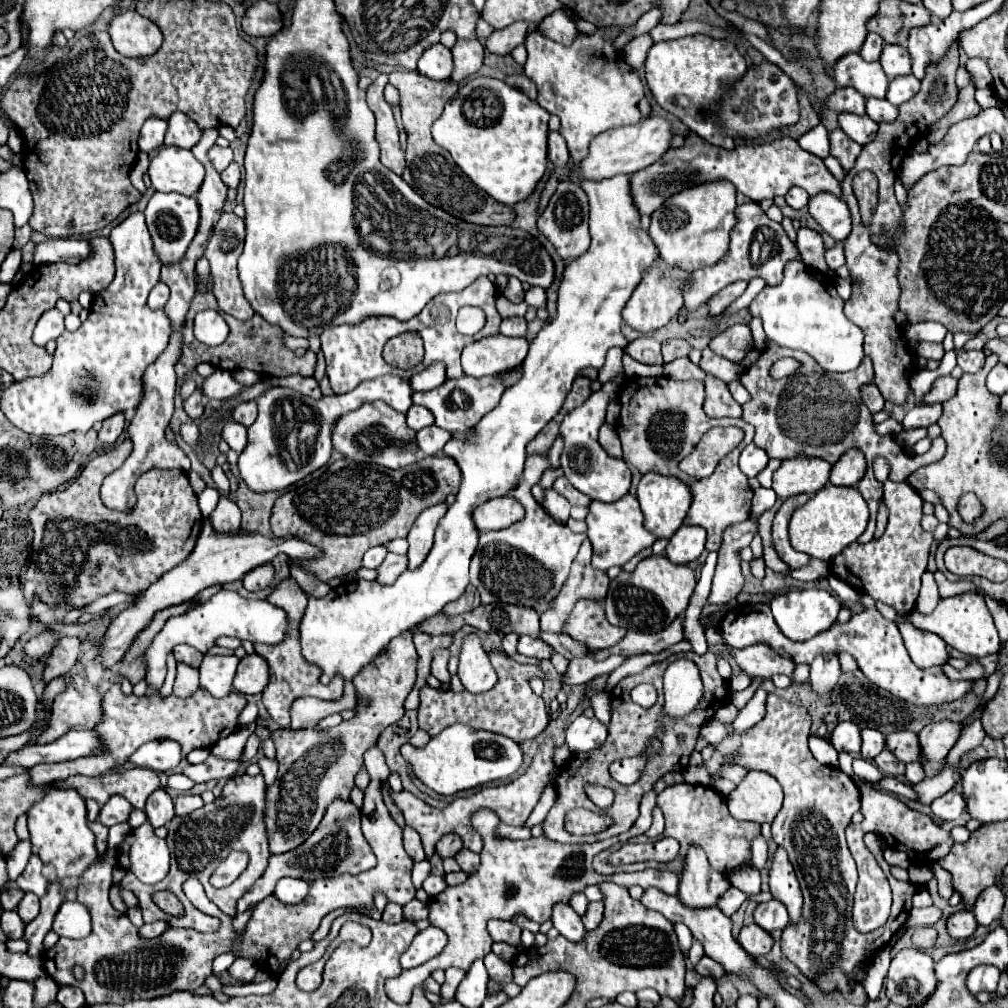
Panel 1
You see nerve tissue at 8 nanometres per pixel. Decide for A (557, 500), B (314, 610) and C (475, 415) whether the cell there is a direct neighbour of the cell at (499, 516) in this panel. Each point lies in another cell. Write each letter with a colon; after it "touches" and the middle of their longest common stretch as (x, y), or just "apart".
A: apart
B: touches (482, 504)
C: apart

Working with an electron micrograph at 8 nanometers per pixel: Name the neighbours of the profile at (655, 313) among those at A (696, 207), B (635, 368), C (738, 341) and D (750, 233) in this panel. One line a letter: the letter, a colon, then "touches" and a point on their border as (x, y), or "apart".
A: touches (674, 266)
B: apart
C: apart
D: touches (682, 304)

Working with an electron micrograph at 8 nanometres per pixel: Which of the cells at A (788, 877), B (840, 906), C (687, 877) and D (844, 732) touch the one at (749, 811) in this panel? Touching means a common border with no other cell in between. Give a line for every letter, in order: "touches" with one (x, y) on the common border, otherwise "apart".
A: apart
B: touches (779, 784)
C: apart
D: apart

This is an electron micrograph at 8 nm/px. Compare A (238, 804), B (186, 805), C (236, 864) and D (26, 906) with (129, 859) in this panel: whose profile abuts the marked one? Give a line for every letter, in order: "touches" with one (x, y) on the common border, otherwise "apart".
A: touches (165, 875)
B: apart
C: apart
D: apart

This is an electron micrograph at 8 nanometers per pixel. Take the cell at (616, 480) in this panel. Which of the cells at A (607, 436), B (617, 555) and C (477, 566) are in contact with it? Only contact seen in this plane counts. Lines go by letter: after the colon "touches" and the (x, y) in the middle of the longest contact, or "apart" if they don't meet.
A: touches (603, 447)
B: touches (609, 502)
C: touches (563, 448)

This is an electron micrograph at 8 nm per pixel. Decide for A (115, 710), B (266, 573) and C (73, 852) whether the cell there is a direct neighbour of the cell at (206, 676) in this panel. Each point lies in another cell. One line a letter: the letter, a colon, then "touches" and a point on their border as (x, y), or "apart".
A: touches (213, 695)
B: apart
C: apart

